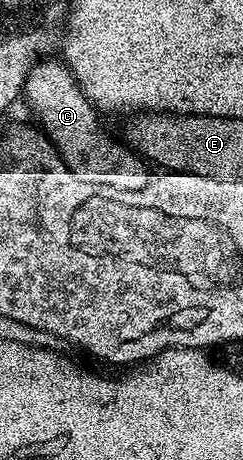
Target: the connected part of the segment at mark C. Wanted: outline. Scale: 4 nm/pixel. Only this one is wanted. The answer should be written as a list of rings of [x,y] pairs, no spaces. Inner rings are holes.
[[[47,59],[33,67],[33,74],[24,82],[22,95],[36,113],[43,134],[80,181],[107,185],[124,192],[147,185],[150,173],[144,167],[145,162],[127,146],[124,148],[114,141],[110,142],[101,133],[99,114],[63,62]]]

